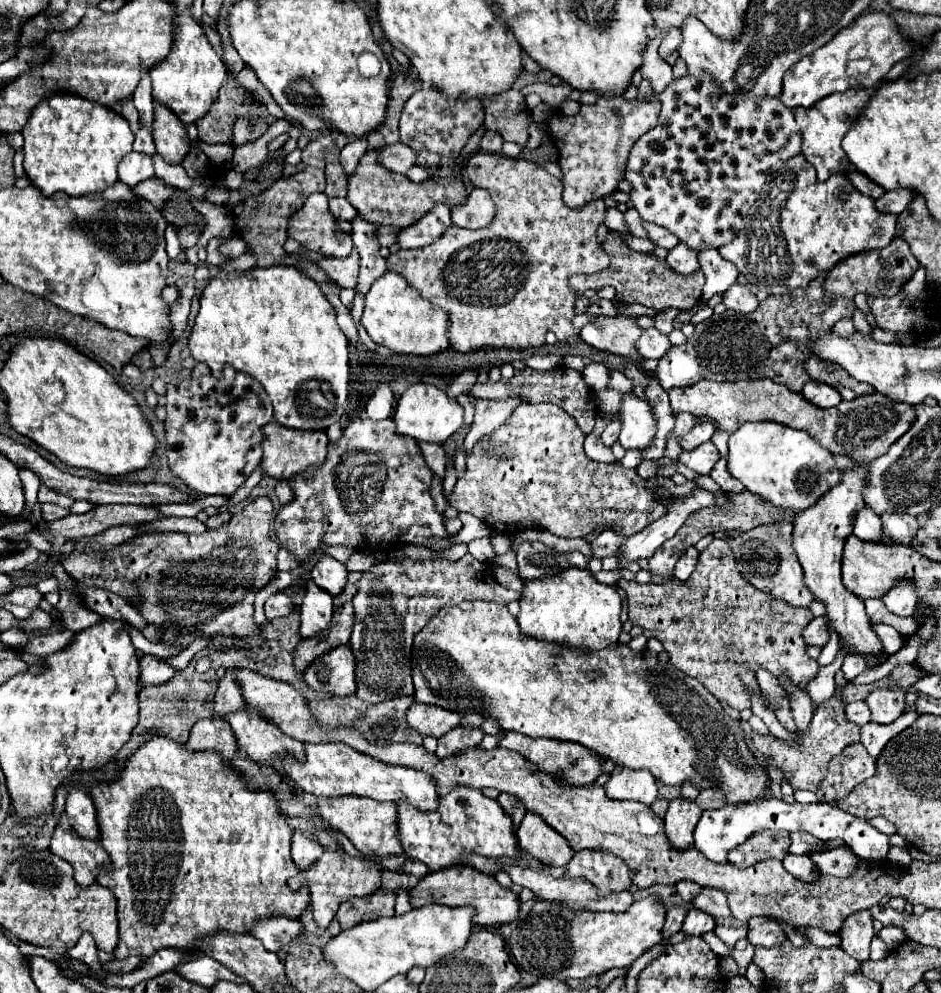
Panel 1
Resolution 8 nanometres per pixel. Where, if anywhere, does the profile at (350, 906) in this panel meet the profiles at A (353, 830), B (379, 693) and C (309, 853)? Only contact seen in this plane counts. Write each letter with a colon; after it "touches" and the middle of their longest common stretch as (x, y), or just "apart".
A: apart
B: apart
C: apart

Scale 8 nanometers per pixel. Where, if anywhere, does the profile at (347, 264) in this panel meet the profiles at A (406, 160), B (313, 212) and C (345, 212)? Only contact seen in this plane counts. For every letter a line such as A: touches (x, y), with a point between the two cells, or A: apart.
A: apart
B: touches (341, 257)
C: apart

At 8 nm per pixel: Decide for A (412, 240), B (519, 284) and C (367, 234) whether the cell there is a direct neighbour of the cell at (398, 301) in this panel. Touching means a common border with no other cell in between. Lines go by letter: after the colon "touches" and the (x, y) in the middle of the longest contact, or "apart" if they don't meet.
A: apart
B: touches (427, 300)
C: touches (375, 280)

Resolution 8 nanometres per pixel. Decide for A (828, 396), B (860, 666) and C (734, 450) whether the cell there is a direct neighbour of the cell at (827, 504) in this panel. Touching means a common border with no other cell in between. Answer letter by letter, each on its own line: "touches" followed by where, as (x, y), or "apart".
A: apart
B: touches (861, 656)
C: touches (822, 496)

